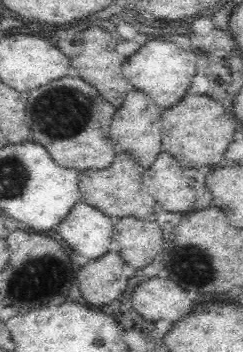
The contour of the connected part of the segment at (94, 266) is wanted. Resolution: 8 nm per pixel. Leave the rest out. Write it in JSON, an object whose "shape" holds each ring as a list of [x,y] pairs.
{"shape":[[[115,247],[106,255],[90,260],[86,266],[82,266],[82,270],[78,272],[78,284],[80,284],[83,298],[86,298],[90,304],[94,304],[96,309],[98,309],[98,306],[103,307],[116,299],[120,299],[124,290],[126,290],[129,279],[124,275],[124,266],[125,262]]]}

